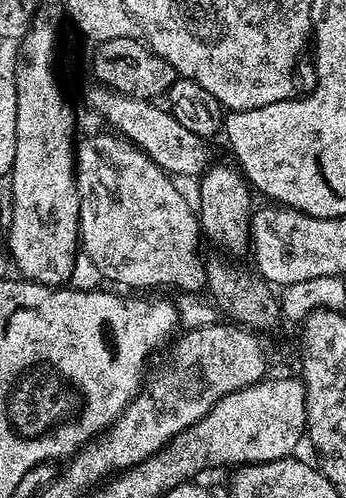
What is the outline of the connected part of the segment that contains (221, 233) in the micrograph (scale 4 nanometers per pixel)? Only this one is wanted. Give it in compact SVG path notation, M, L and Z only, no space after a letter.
M212 163L198 177L199 204L197 200L197 215L202 235L206 239L208 236L219 247L216 249L222 250L232 257L239 258L242 257L239 255L243 251L245 253L248 251L251 239L251 217L253 213L251 196L253 197L253 189L247 183L247 177L239 171L238 167L228 164Z

